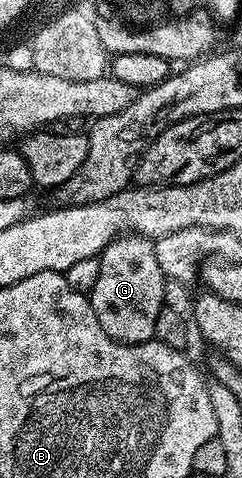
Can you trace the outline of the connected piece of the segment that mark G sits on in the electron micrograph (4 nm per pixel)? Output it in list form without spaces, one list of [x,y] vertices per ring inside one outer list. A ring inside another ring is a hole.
[[[128,232],[110,242],[98,257],[101,272],[89,295],[91,307],[109,337],[130,346],[152,341],[155,337],[157,312],[165,304],[163,282],[165,275],[157,264],[155,243],[141,234]]]

